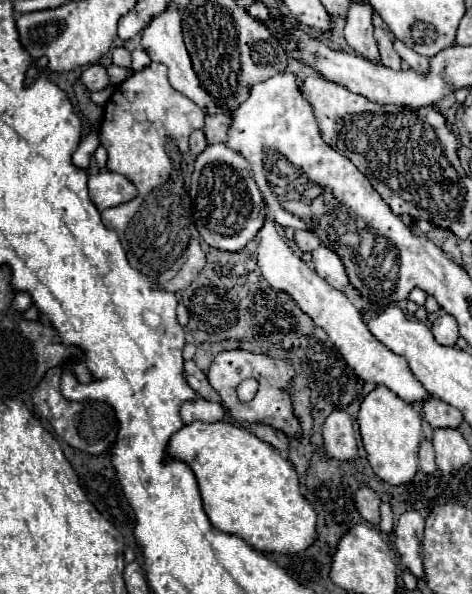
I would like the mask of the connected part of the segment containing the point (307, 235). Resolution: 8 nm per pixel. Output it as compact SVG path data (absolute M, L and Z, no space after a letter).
M296 231L296 237L294 237L296 245L300 247L300 251L314 251L318 245L320 245L320 237L312 231Z

